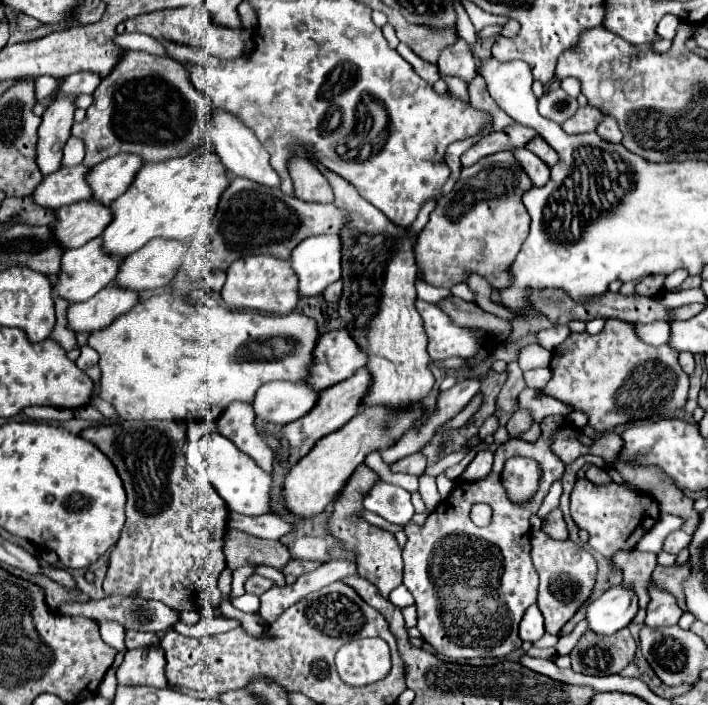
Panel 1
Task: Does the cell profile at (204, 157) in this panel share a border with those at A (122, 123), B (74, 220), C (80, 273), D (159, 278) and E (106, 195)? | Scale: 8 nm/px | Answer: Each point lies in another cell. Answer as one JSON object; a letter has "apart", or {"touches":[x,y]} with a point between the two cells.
{"A":{"touches":[176,157]},"B":{"touches":[110,220]},"C":{"touches":[106,251]},"D":{"touches":[149,242]},"E":{"touches":[129,185]}}

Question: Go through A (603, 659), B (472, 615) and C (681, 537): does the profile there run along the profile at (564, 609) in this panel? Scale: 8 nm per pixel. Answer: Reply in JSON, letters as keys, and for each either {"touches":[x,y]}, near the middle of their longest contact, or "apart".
{"A":"apart","B":{"touches":[534,567]},"C":"apart"}

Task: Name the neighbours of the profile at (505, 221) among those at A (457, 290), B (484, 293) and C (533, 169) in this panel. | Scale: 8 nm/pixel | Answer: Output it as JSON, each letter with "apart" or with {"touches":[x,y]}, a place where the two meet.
{"A":{"touches":[457,283]},"B":{"touches":[482,278]},"C":{"touches":[522,168]}}

